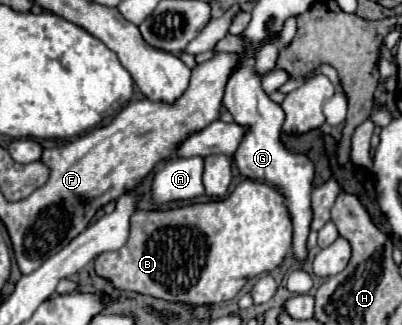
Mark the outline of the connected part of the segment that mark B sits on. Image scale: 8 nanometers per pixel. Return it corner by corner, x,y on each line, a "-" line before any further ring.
243,180
225,200
191,204
175,210
137,210
131,220
129,242
117,252
103,252
95,258
95,272
113,282
119,290
133,290
161,300
187,304
215,304
235,298
243,286
275,270
291,248
291,218
283,204
283,196
269,184

